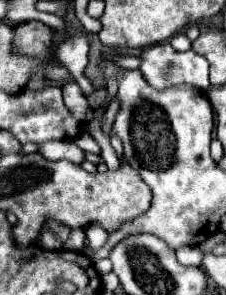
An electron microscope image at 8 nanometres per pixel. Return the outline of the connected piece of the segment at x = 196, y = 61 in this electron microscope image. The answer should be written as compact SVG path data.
M169 43L153 45L143 51L141 61L139 69L155 89L181 83L189 83L203 91L209 87L209 63L193 51L179 53Z

